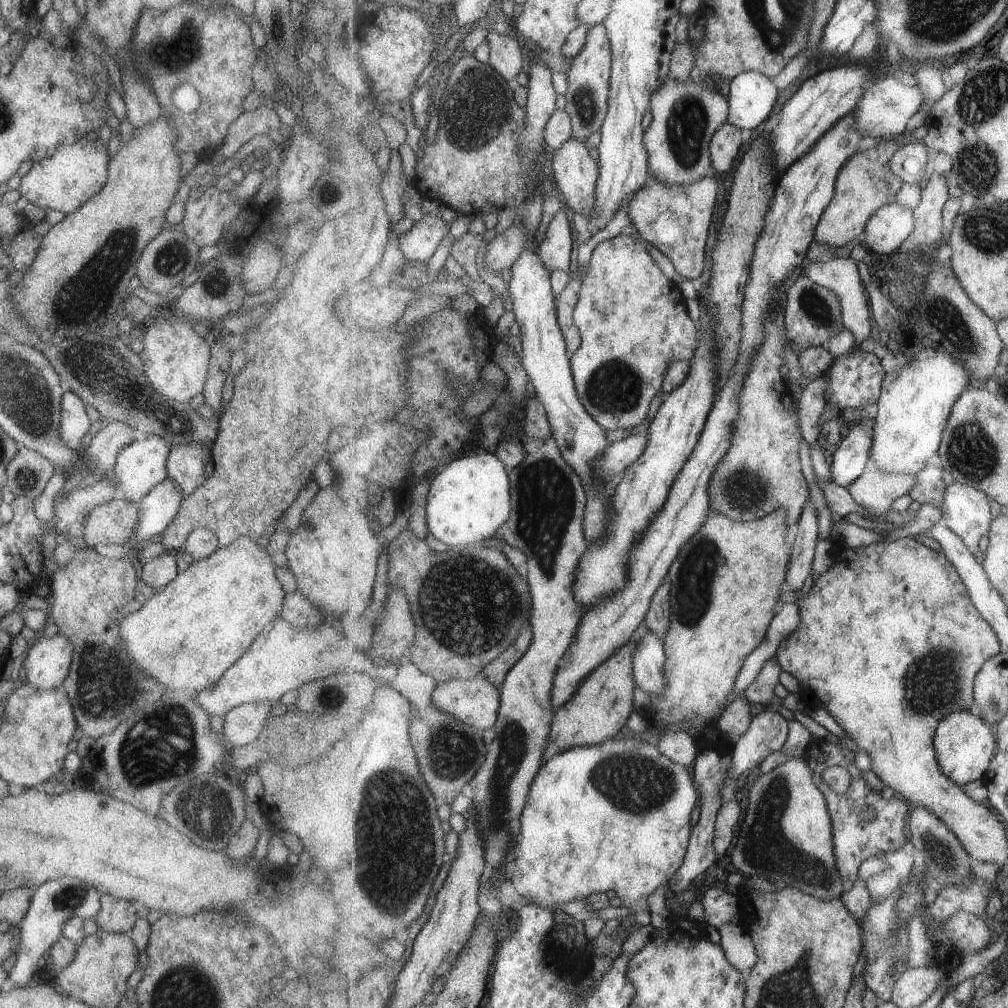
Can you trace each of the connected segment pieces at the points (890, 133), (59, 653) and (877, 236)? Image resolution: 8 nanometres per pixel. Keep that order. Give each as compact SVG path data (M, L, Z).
M892 74L890 77L877 78L867 88L854 110L857 128L864 137L871 136L879 141L897 138L907 130L909 120L915 116L915 112L919 110L924 100L926 100L926 94L918 82L917 85L907 86L901 80L893 78Z
M61 635L40 638L25 651L25 682L39 690L56 689L65 680L72 659L71 643Z
M895 202L875 212L862 237L873 253L894 256L915 227L914 210Z

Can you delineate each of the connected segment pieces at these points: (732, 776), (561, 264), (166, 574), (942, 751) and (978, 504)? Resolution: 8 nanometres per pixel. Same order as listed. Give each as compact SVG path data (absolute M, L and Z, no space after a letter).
M767 710L762 711L754 716L750 729L736 740L734 746L731 747L729 754L731 756L731 768L729 771L729 778L726 785L722 789L722 804L727 801L733 801L735 794L737 794L737 786L735 780L739 774L743 774L745 770L759 768L762 761L764 761L770 754L781 751L785 746L790 733L789 721L785 720L779 712Z
M561 207L552 218L545 237L539 243L538 253L542 258L543 264L553 272L560 271L570 272L571 269L571 252L573 252L573 230L571 230L571 222L567 218L567 212Z
M168 550L142 564L141 580L153 590L162 589L177 576L175 553Z
M968 710L946 716L936 730L934 743L942 771L962 787L967 783L985 779L998 750L995 729L991 728L981 716L977 718Z
M957 480L945 491L941 508L943 523L959 534L974 555L978 553L981 538L990 532L994 521L989 498L983 489Z

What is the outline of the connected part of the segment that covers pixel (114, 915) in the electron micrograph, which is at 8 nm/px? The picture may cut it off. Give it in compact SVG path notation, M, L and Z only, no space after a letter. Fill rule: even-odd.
M100 893L100 909L94 919L105 932L129 934L138 919L137 909L136 903Z

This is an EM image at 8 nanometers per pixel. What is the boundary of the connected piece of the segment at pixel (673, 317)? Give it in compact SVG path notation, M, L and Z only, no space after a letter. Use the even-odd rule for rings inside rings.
M617 235L612 239L606 239L600 242L593 250L589 269L586 276L582 279L582 289L580 290L580 299L574 310L574 321L582 334L581 348L571 355L571 366L574 372L575 384L578 388L579 396L586 409L595 417L595 420L606 430L617 430L617 428L633 428L645 422L647 412L651 408L651 400L659 394L659 390L664 388L664 380L670 366L677 361L693 361L697 352L697 346L700 345L699 323L691 320L687 312L686 298L679 288L679 285L672 281L655 262L654 256L647 250L647 245L636 239L635 235Z

